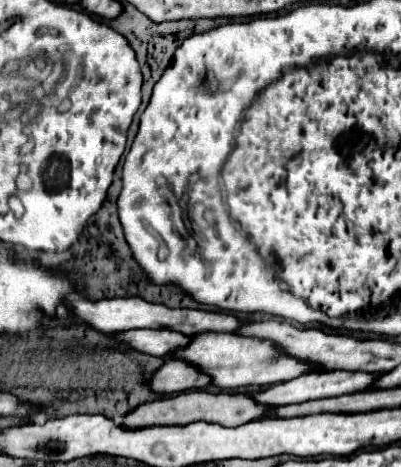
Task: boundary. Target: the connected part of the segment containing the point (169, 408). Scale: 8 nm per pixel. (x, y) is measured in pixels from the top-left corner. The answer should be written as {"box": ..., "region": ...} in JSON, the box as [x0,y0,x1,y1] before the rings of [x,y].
{"box":[122,391,266,429],"region":[[[190,391],[190,393],[178,393],[172,397],[164,397],[164,399],[140,405],[122,419],[122,425],[130,429],[138,429],[138,427],[150,427],[150,425],[188,425],[194,421],[206,421],[206,423],[218,423],[222,427],[240,427],[248,421],[258,421],[264,417],[266,417],[264,405],[250,395],[230,395],[230,393],[214,395],[208,391]]]}

